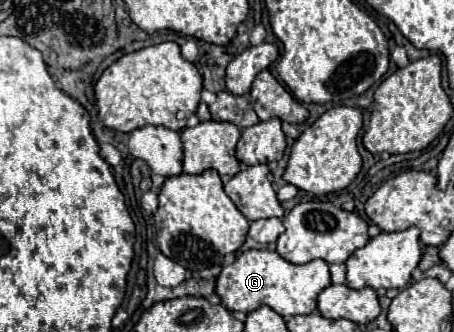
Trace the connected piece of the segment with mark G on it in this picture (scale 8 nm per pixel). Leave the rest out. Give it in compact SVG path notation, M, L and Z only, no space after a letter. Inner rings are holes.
M244 250L236 260L222 268L216 278L216 294L232 312L252 312L260 306L270 306L280 316L312 314L318 294L330 286L330 272L324 260L312 260L296 266L280 258L272 250Z

